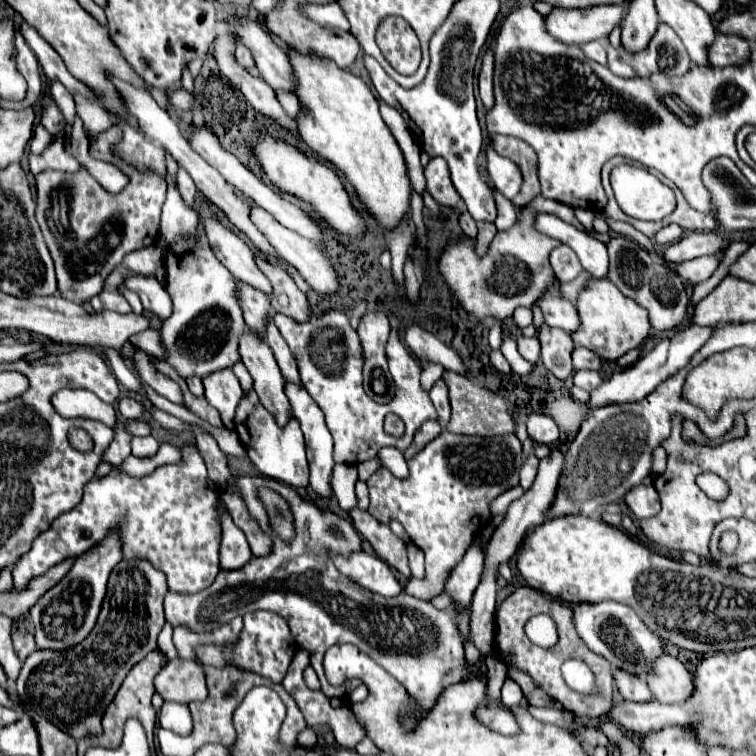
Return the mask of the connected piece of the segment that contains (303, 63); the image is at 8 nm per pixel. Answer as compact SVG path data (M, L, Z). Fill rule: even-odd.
M288 48L286 54L298 78L296 96L304 106L304 114L298 118L304 142L344 174L364 210L372 214L386 232L394 230L410 212L410 180L406 176L402 150L380 116L378 100L362 78L338 70L334 62L298 54L294 48Z

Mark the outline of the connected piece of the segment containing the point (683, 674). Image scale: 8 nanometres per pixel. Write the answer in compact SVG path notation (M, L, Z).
M668 654L652 664L652 672L646 676L646 682L654 698L662 704L684 702L694 692L694 676L678 658Z

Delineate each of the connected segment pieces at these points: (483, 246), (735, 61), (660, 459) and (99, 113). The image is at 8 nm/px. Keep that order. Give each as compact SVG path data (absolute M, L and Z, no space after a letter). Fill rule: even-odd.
M478 222L478 236L476 236L476 246L474 246L474 250L476 250L476 256L486 256L486 252L488 252L488 246L490 246L490 242L494 240L494 236L496 236L496 226L494 224L490 224L490 222Z
M716 34L710 46L710 62L716 68L744 66L750 60L750 42L736 34Z
M658 446L653 450L653 464L651 474L661 475L666 469L666 452L662 446Z
M74 98L76 102L76 114L84 122L84 132L88 140L94 140L100 132L108 130L112 126L112 118L98 102L86 102L86 98Z

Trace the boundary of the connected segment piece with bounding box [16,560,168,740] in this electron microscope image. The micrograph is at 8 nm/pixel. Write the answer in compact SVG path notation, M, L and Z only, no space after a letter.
M122 560L116 564L94 630L82 644L66 652L36 650L30 654L16 680L20 700L76 740L90 732L100 734L102 714L122 680L134 664L156 648L156 636L164 626L162 600L166 592L166 576L148 562Z

